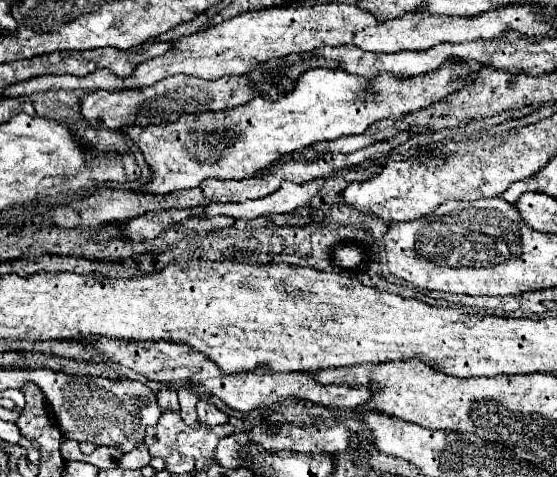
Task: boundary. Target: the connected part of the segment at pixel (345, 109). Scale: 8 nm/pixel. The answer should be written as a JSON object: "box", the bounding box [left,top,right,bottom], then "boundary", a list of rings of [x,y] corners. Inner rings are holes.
{"box":[126,63,480,195],"boundary":[[[446,63],[432,75],[396,83],[392,75],[380,75],[376,83],[364,83],[356,75],[340,69],[308,69],[298,77],[296,87],[286,99],[268,101],[252,99],[246,105],[182,115],[174,123],[128,127],[126,135],[138,143],[146,165],[152,171],[150,183],[136,193],[166,195],[180,189],[198,187],[204,179],[244,179],[270,167],[280,155],[302,151],[318,141],[334,141],[346,135],[360,135],[372,123],[382,119],[398,119],[406,113],[424,109],[440,99],[446,99],[468,75],[480,69],[478,63]],[[368,91],[370,95],[366,95]]]}

